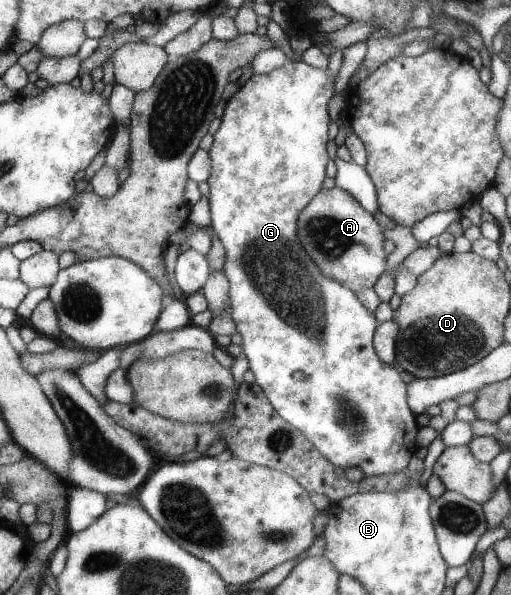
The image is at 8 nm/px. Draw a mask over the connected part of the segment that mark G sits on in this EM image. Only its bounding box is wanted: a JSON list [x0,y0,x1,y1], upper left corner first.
[208,60,418,477]

